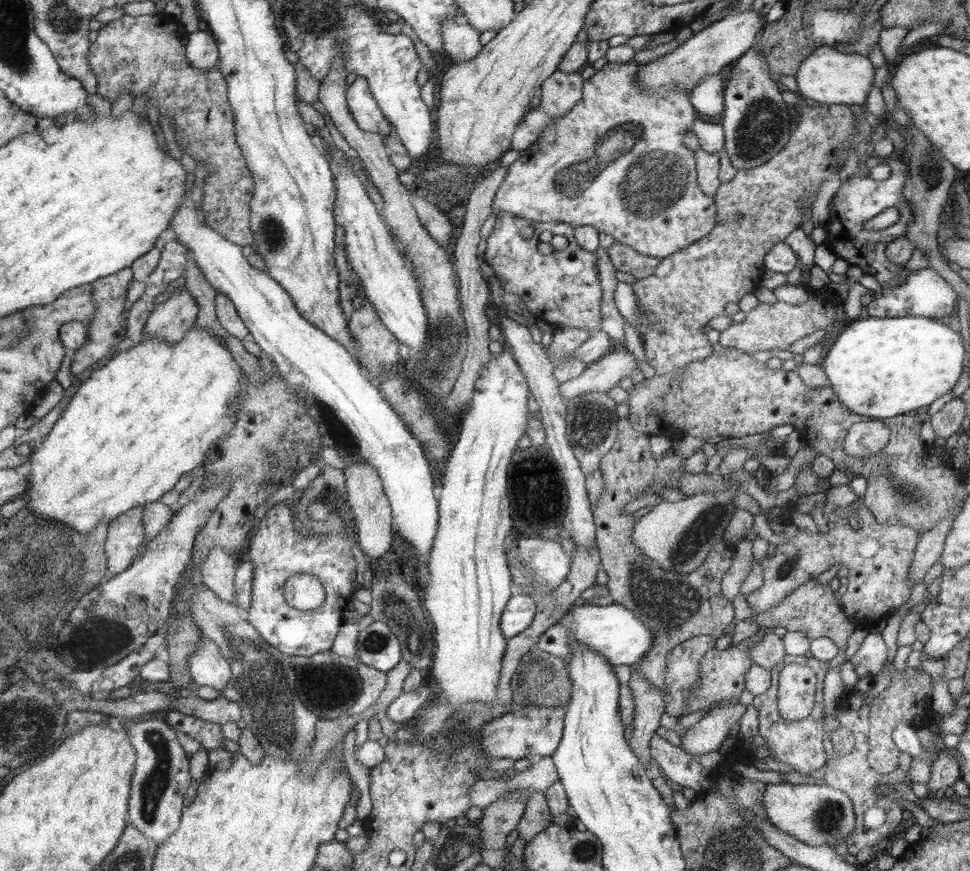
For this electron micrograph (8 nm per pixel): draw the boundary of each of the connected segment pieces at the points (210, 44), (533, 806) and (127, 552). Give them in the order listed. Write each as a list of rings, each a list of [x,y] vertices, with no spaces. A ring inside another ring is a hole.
[[[209,30],[189,33],[185,51],[190,66],[199,70],[210,70],[219,64],[217,42]]]
[[[534,791],[526,802],[522,819],[517,824],[518,839],[530,844],[532,838],[536,838],[549,824],[551,824],[549,807],[544,793]]]
[[[135,507],[108,525],[108,569],[115,575],[124,573],[140,555],[138,548],[144,544],[146,537],[143,512],[142,507]]]

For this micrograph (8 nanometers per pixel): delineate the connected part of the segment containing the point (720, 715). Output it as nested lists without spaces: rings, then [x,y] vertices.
[[[740,702],[713,708],[686,731],[681,738],[683,749],[696,756],[717,751],[746,709]]]

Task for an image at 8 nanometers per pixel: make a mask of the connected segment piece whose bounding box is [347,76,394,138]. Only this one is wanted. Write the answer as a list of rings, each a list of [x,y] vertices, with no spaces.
[[[356,77],[347,89],[347,102],[355,121],[363,130],[375,132],[383,138],[394,134],[394,127],[388,122],[387,116],[371,94],[370,84],[366,78]]]

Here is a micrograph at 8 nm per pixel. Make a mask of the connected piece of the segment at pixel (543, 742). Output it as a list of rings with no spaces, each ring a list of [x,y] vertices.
[[[515,706],[504,716],[488,721],[481,730],[479,746],[487,758],[520,758],[539,759],[551,757],[558,748],[562,733],[563,720],[566,714],[561,706]]]

